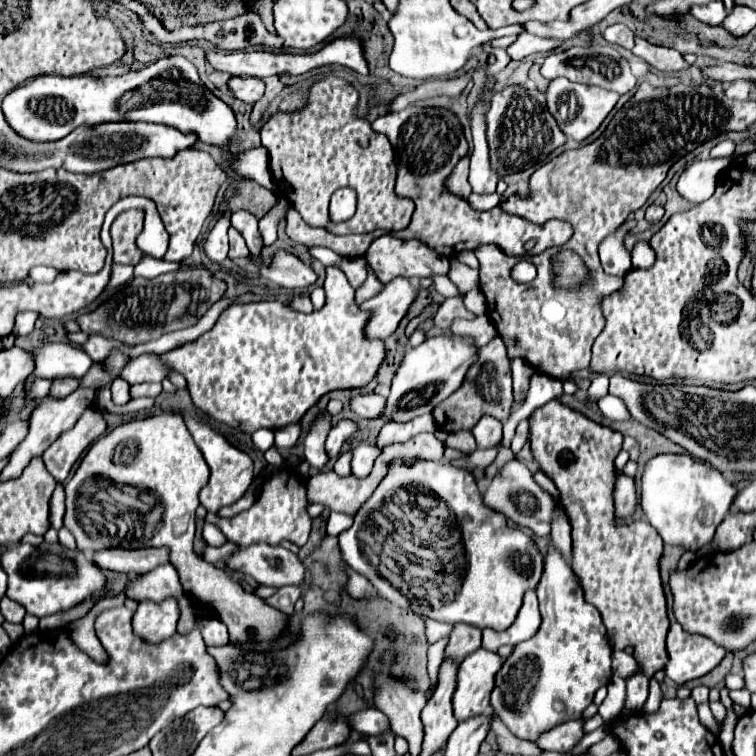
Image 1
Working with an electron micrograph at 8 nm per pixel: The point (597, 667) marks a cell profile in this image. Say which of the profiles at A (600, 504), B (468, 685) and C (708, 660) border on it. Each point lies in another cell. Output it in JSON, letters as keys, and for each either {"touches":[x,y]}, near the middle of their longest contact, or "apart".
{"A":{"touches":[591,604]},"B":{"touches":[494,684]},"C":"apart"}

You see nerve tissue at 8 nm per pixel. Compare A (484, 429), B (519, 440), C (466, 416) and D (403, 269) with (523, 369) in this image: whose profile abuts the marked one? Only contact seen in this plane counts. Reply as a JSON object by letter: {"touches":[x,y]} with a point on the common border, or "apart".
{"A":"apart","B":"apart","C":{"touches":[511,380]},"D":"apart"}

